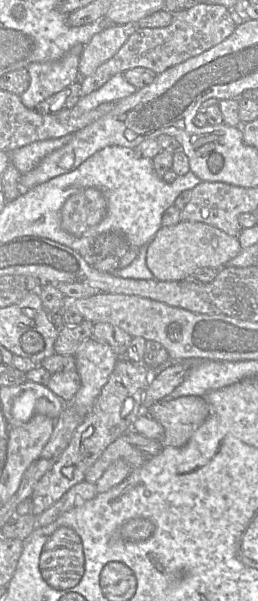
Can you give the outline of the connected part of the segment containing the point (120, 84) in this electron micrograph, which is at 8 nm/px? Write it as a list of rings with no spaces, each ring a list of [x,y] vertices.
[[[124,74],[112,76],[102,87],[79,99],[75,108],[92,110],[108,102],[117,102],[131,96],[138,89],[125,79]]]

